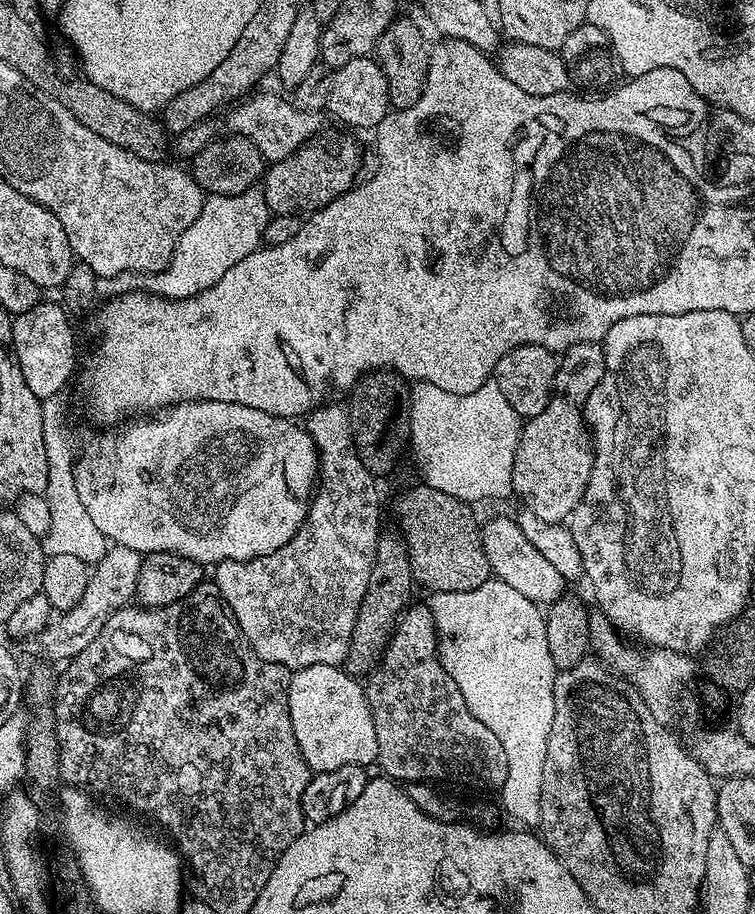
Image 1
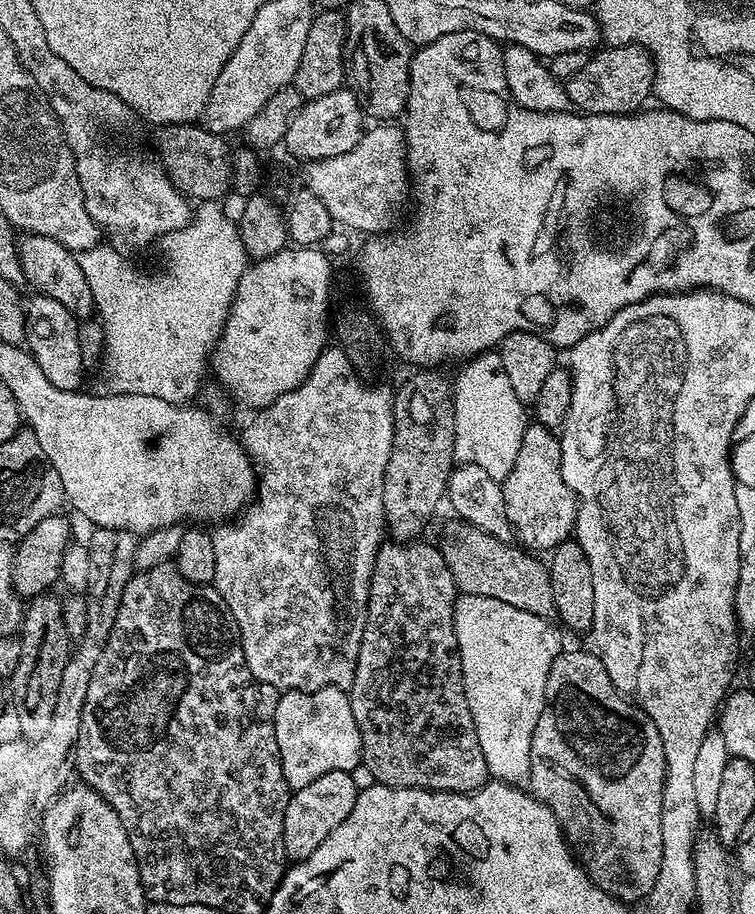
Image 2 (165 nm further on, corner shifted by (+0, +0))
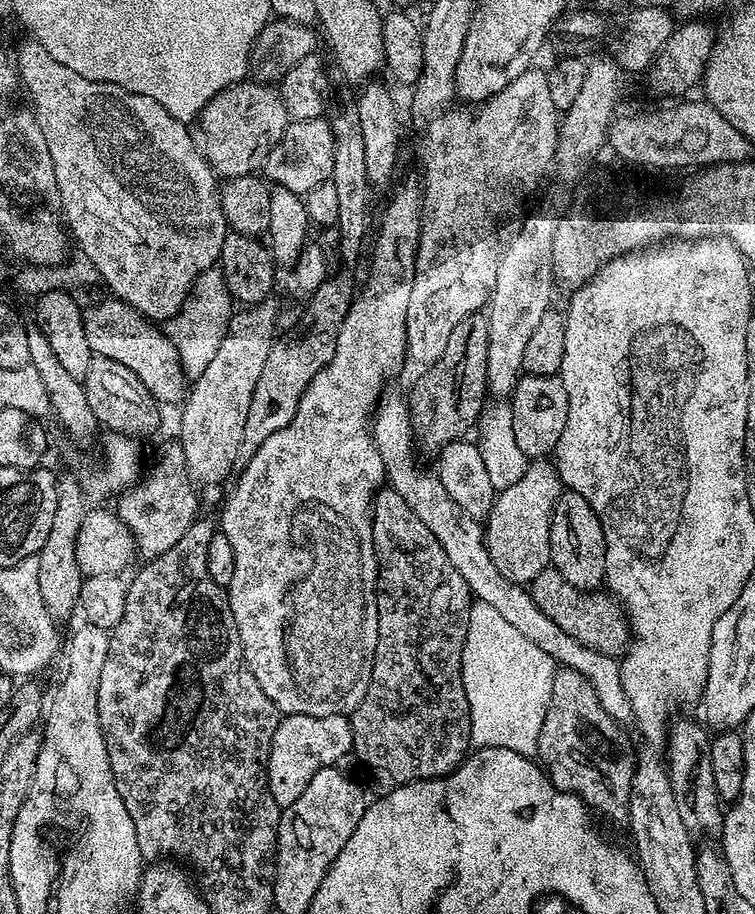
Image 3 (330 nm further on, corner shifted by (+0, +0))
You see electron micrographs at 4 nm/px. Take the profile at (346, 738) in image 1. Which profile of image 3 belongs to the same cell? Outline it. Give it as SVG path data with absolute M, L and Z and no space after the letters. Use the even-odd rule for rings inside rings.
M306 714L285 715L280 725L274 730L274 742L268 755L268 785L270 794L274 794L274 802L281 810L290 807L310 786L310 778L318 774L318 770L339 765L344 755L352 752L352 725L348 716L307 716Z

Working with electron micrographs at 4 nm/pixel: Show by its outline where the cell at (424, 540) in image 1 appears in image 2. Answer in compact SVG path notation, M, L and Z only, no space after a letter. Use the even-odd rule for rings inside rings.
M459 518L453 521L453 524L444 528L442 551L446 558L446 566L450 566L457 593L498 598L501 602L510 602L510 606L518 606L519 610L530 610L530 614L538 614L545 618L556 616L548 564L540 561L543 559L539 555L523 547L500 541Z

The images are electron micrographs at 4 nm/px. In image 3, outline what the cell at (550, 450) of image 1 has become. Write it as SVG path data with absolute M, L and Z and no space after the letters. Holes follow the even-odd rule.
M548 458L533 459L514 486L499 489L483 525L484 543L494 566L512 583L531 585L532 579L549 567L552 511L561 491L560 474Z

